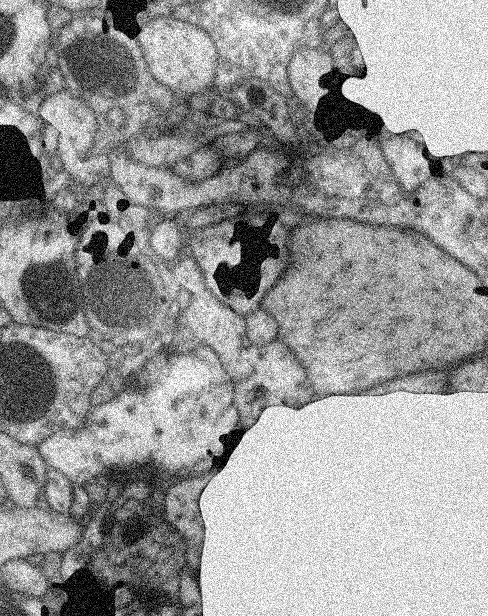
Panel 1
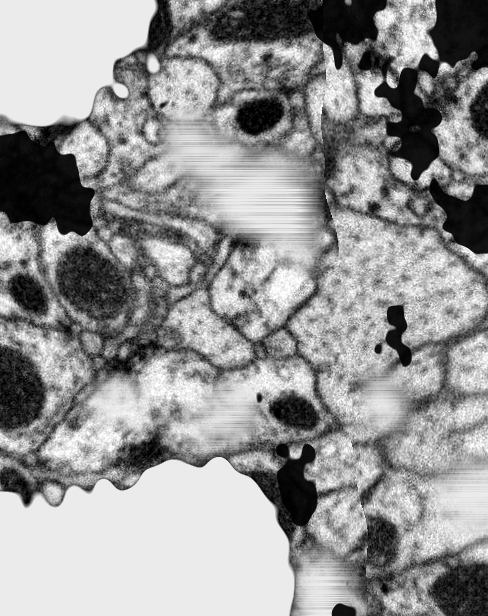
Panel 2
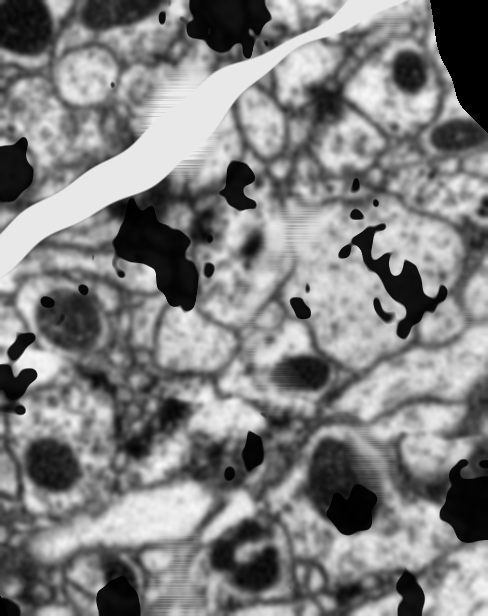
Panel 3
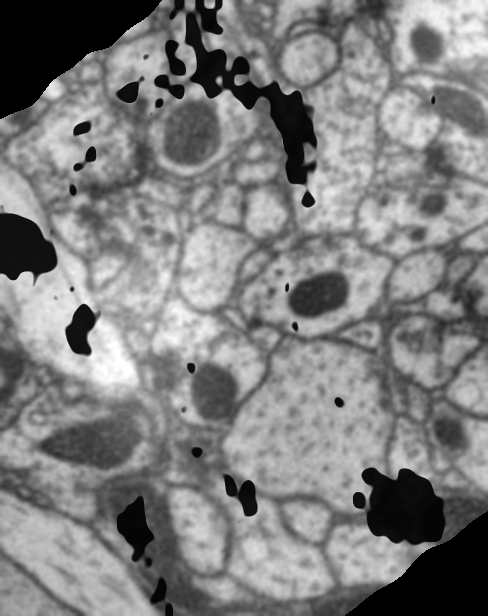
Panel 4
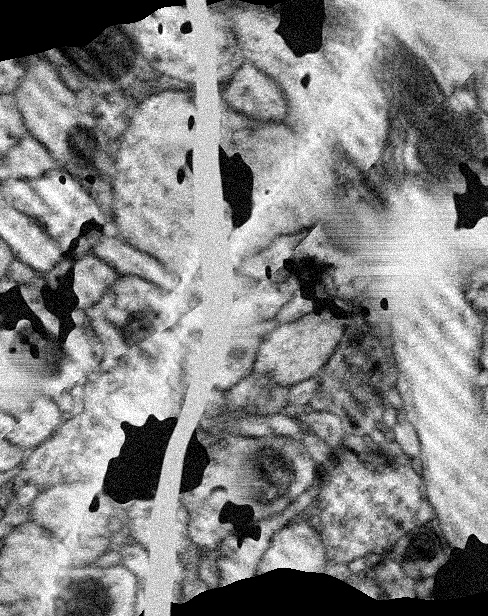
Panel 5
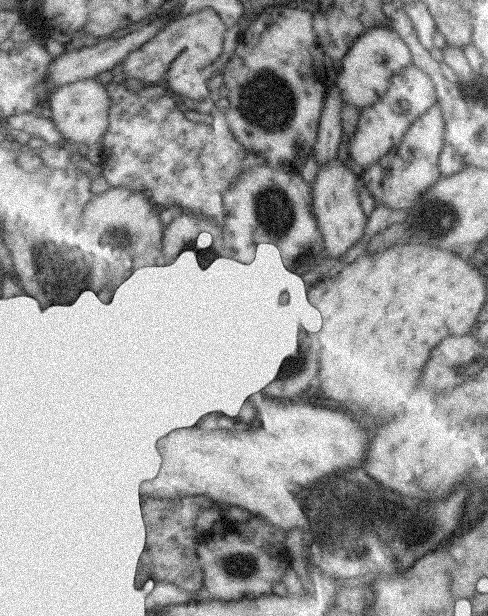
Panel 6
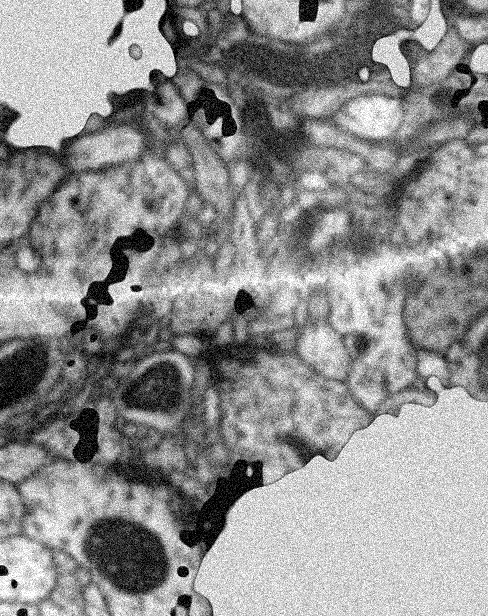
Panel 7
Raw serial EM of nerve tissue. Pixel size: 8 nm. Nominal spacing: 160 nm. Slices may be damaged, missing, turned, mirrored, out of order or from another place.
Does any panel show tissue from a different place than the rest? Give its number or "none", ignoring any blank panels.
7

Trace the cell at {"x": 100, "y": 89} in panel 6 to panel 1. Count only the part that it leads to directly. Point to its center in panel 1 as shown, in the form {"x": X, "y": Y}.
{"x": 67, "y": 127}

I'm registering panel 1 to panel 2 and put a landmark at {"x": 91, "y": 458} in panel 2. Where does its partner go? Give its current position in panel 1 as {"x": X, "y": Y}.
{"x": 101, "y": 459}

